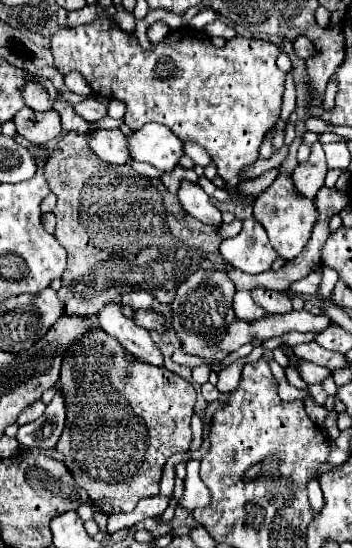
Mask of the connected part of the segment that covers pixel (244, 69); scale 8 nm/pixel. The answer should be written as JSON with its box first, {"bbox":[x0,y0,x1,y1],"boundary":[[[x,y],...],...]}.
{"bbox":[51,19,285,183],"boundary":[[[101,19],[97,23],[79,25],[75,29],[59,29],[51,37],[51,53],[61,75],[79,71],[95,95],[123,101],[127,105],[123,123],[127,123],[131,131],[141,129],[149,121],[155,121],[169,127],[183,143],[193,141],[205,147],[217,165],[219,175],[227,179],[227,183],[237,183],[239,171],[257,161],[259,145],[265,133],[271,131],[279,121],[285,73],[275,65],[275,59],[281,49],[263,39],[237,35],[219,49],[211,45],[205,31],[179,29],[157,43],[153,51],[143,51],[135,35],[127,35],[111,19]]]}

